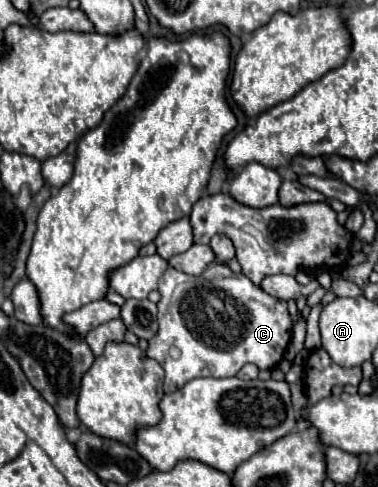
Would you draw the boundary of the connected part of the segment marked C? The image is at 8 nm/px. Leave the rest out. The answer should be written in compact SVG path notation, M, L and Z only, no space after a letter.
M166 269L160 277L160 301L158 301L158 333L148 341L148 357L156 359L164 371L164 391L172 393L184 383L196 377L234 377L246 363L254 363L260 369L274 369L290 343L292 319L286 301L264 293L246 275L220 271L212 277L212 269L194 277L176 269Z

